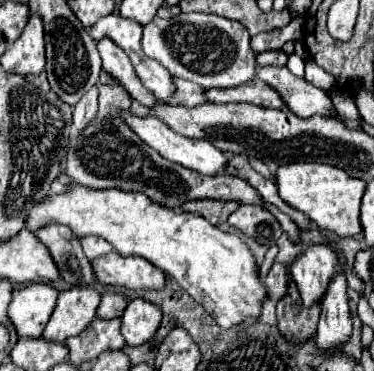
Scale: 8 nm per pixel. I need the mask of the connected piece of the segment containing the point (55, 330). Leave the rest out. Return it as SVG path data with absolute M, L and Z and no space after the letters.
M72 288L60 292L56 310L42 334L48 342L66 342L66 338L80 334L96 316L100 294L94 288Z

